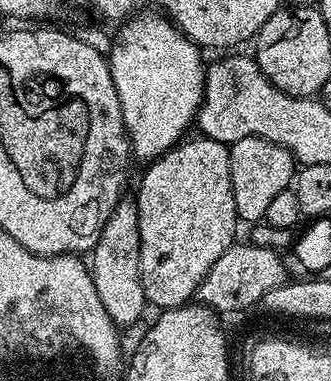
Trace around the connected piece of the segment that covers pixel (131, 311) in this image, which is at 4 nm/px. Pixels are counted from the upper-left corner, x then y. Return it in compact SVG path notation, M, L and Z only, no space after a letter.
M133 198L119 199L116 209L112 209L100 233L100 241L96 241L93 252L89 256L88 266L92 281L96 285L96 293L100 293L100 301L104 309L108 309L108 317L112 317L112 321L118 324L119 328L126 329L132 326L141 317L142 310L147 310L148 307L140 277L138 205Z

